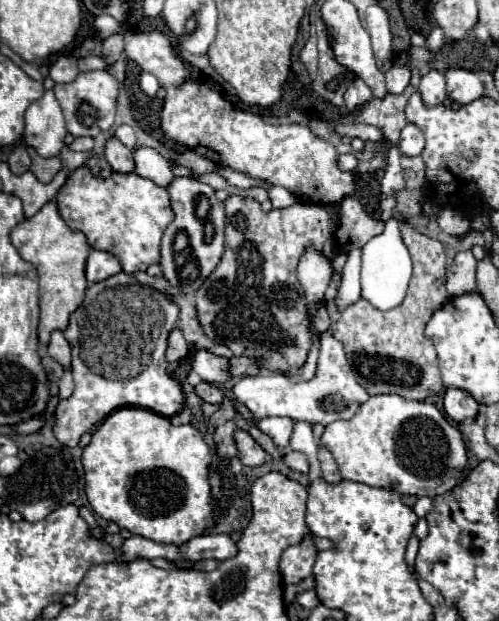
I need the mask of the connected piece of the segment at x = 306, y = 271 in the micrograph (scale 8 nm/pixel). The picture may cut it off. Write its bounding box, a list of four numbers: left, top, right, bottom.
[297,249,333,335]

